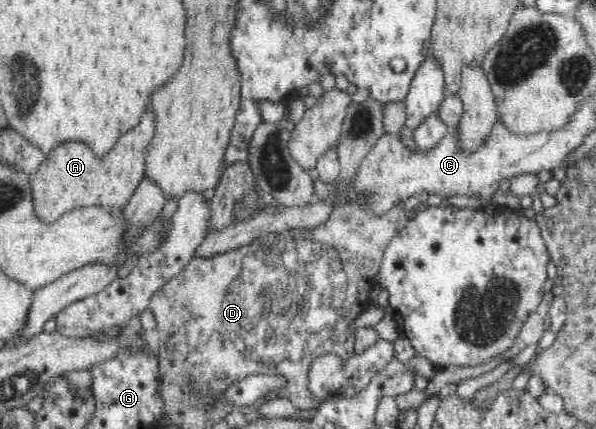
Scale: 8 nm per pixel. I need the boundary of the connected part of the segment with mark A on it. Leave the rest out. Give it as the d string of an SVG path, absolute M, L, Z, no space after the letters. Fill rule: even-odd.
M148 104L144 108L140 124L122 134L108 154L96 154L86 141L79 139L62 141L47 152L40 168L31 174L32 199L40 219L53 221L72 207L104 205L110 200L116 202L118 198L130 198L145 174L146 152L154 136L154 116L154 106Z

